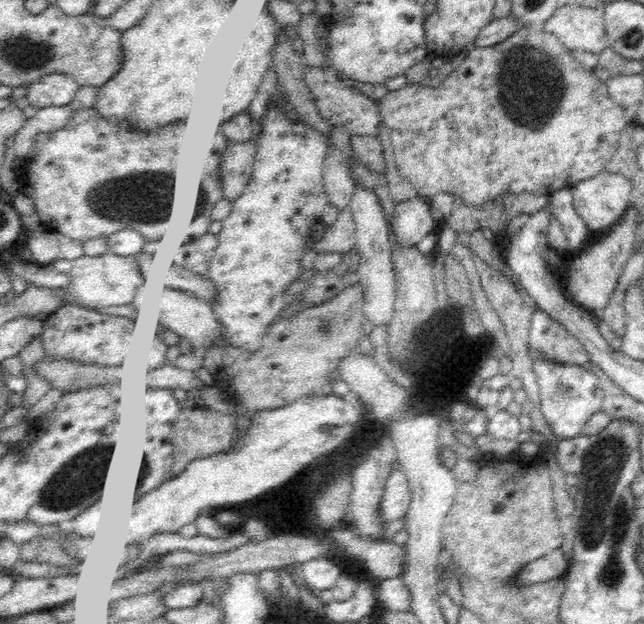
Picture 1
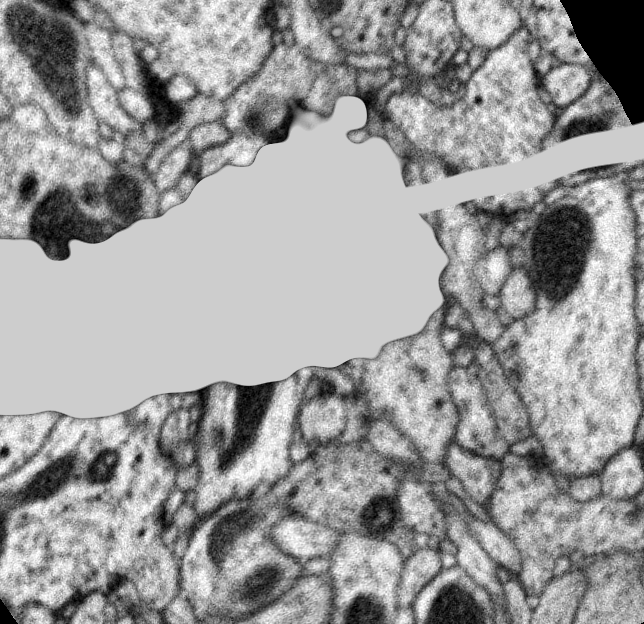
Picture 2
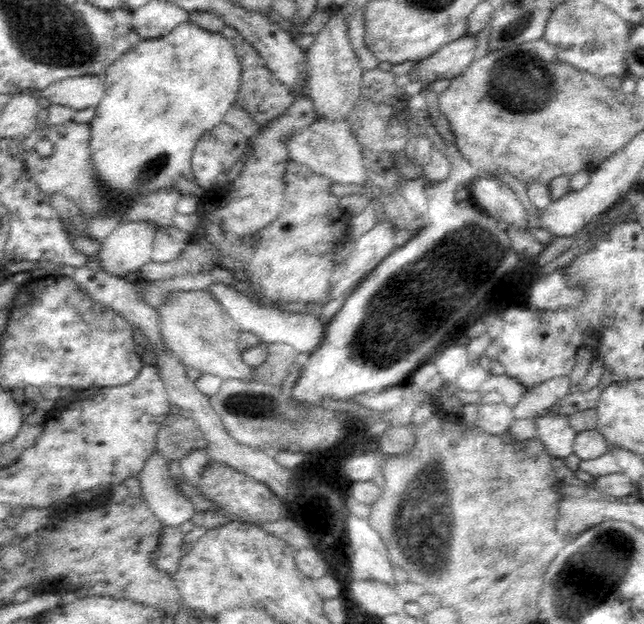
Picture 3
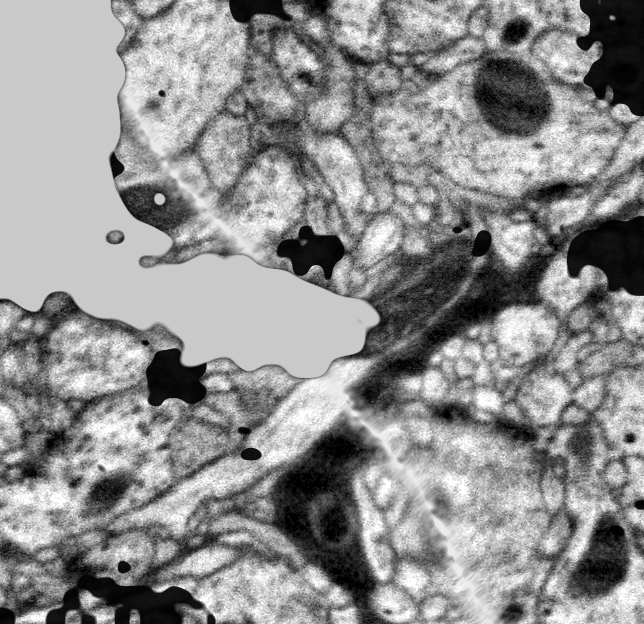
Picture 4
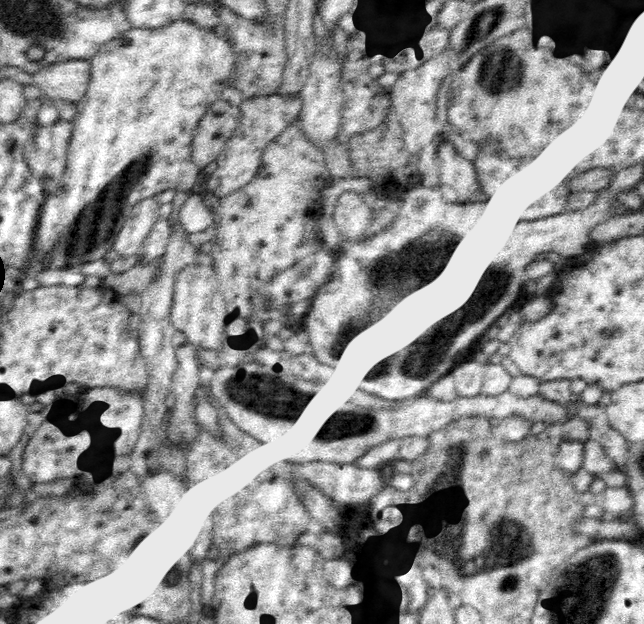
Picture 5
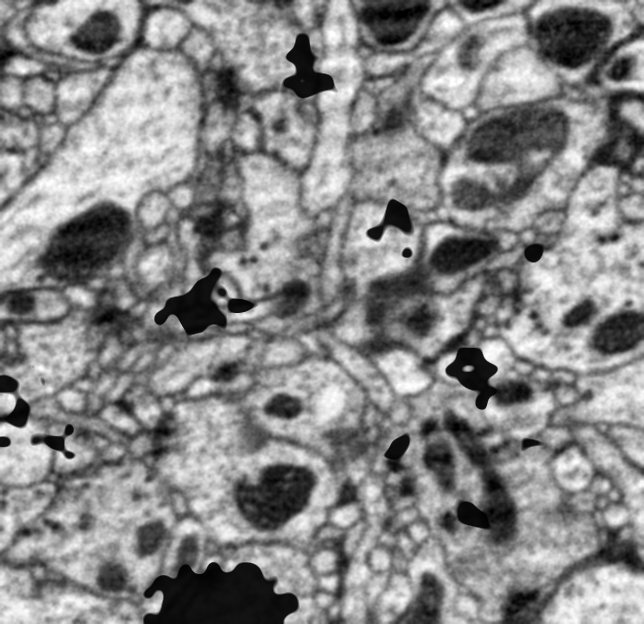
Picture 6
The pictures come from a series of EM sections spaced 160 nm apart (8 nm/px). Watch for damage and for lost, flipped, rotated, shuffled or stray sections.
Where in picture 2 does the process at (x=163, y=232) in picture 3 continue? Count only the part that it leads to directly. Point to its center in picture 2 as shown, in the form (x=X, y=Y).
(x=492, y=269)

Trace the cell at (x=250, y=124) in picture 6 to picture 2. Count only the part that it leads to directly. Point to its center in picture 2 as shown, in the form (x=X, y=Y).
(x=476, y=432)

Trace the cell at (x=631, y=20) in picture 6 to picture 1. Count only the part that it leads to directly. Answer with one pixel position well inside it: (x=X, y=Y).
(x=576, y=28)

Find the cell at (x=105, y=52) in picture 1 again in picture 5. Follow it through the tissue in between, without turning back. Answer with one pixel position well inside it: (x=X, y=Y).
(x=23, y=7)

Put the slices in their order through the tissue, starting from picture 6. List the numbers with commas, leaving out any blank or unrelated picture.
6, 2, 5, 3, 4, 1

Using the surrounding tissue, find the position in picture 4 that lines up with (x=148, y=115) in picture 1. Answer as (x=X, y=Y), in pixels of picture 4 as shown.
(x=168, y=105)

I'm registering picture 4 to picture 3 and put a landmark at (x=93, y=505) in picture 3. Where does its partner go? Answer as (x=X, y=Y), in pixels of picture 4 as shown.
(x=116, y=521)

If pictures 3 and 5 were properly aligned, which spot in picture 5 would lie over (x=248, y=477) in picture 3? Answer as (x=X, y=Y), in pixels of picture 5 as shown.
(x=262, y=485)

